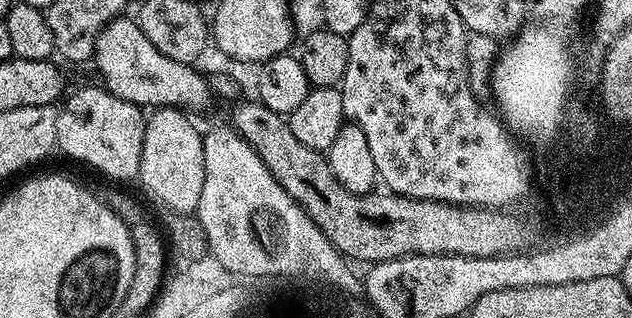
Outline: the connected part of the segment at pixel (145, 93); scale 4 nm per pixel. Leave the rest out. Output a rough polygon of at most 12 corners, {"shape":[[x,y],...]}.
{"shape":[[128,16],[96,39],[102,85],[140,108],[199,110],[207,79]]}

